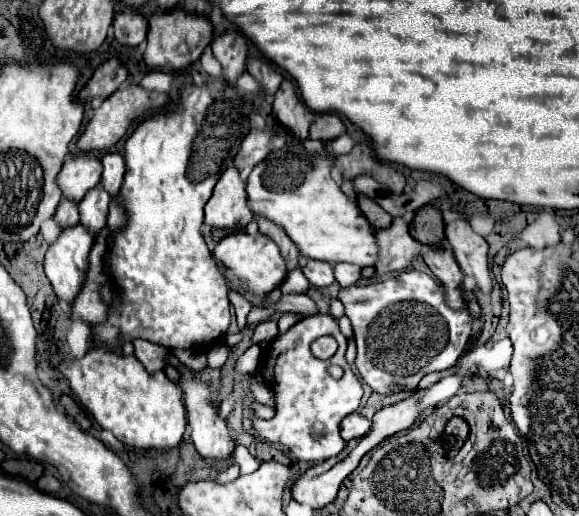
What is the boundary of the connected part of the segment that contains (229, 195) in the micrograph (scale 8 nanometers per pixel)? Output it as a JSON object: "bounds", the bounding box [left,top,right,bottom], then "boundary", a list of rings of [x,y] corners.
{"bounds":[205,166,251,228],"boundary":[[[231,166],[213,188],[213,196],[205,206],[205,224],[213,228],[245,228],[251,220],[245,182],[239,178],[239,170]]]}

